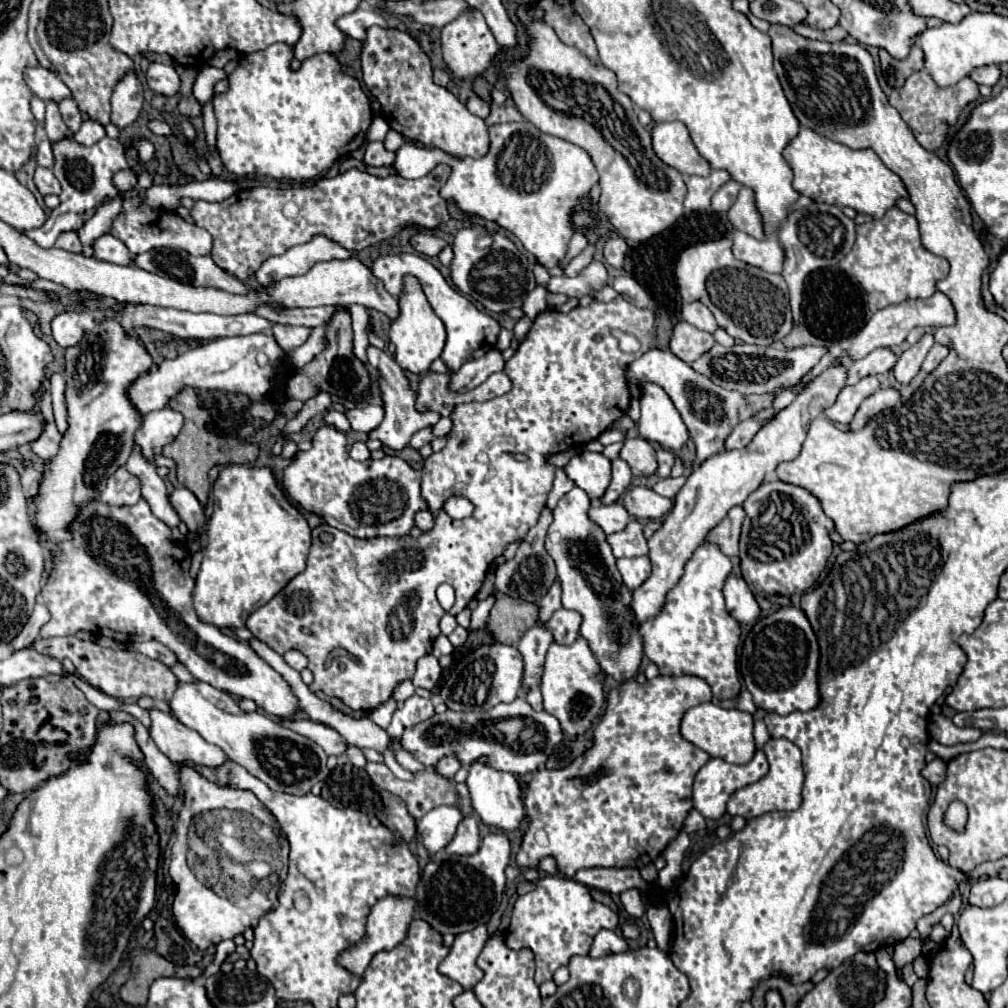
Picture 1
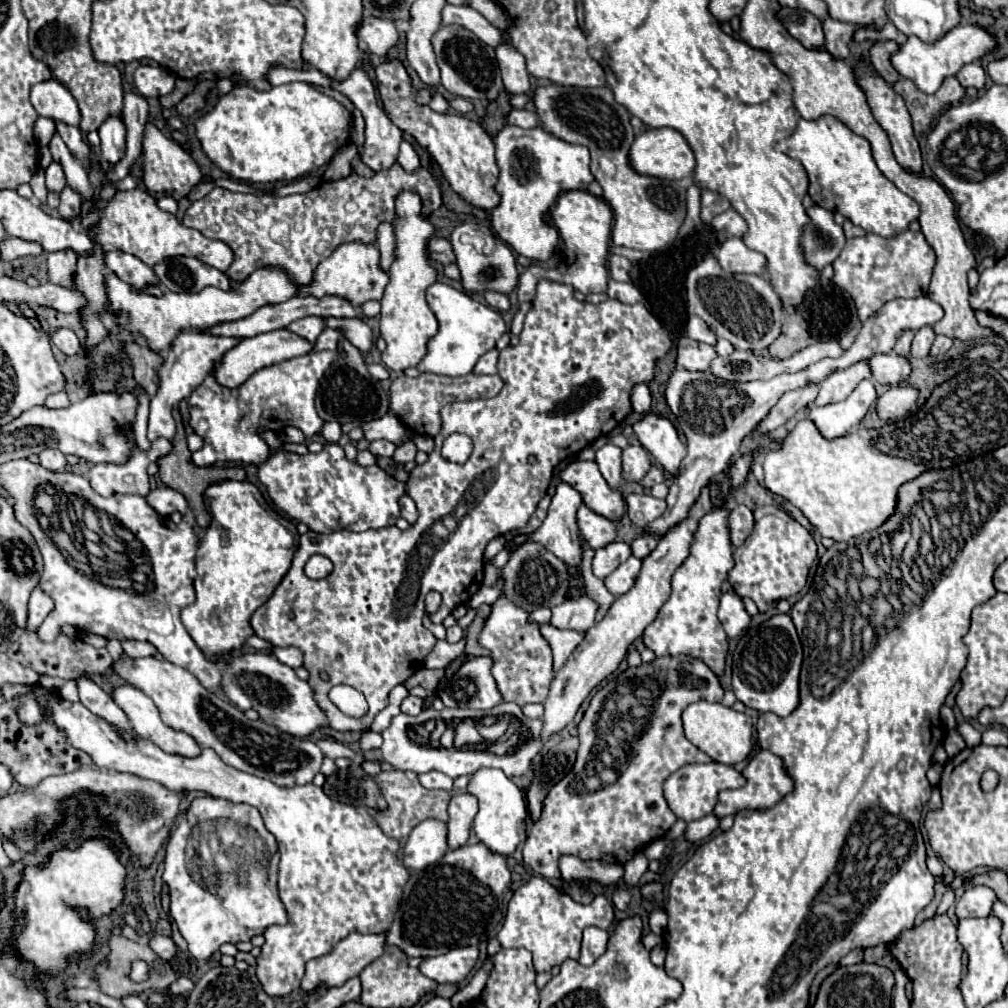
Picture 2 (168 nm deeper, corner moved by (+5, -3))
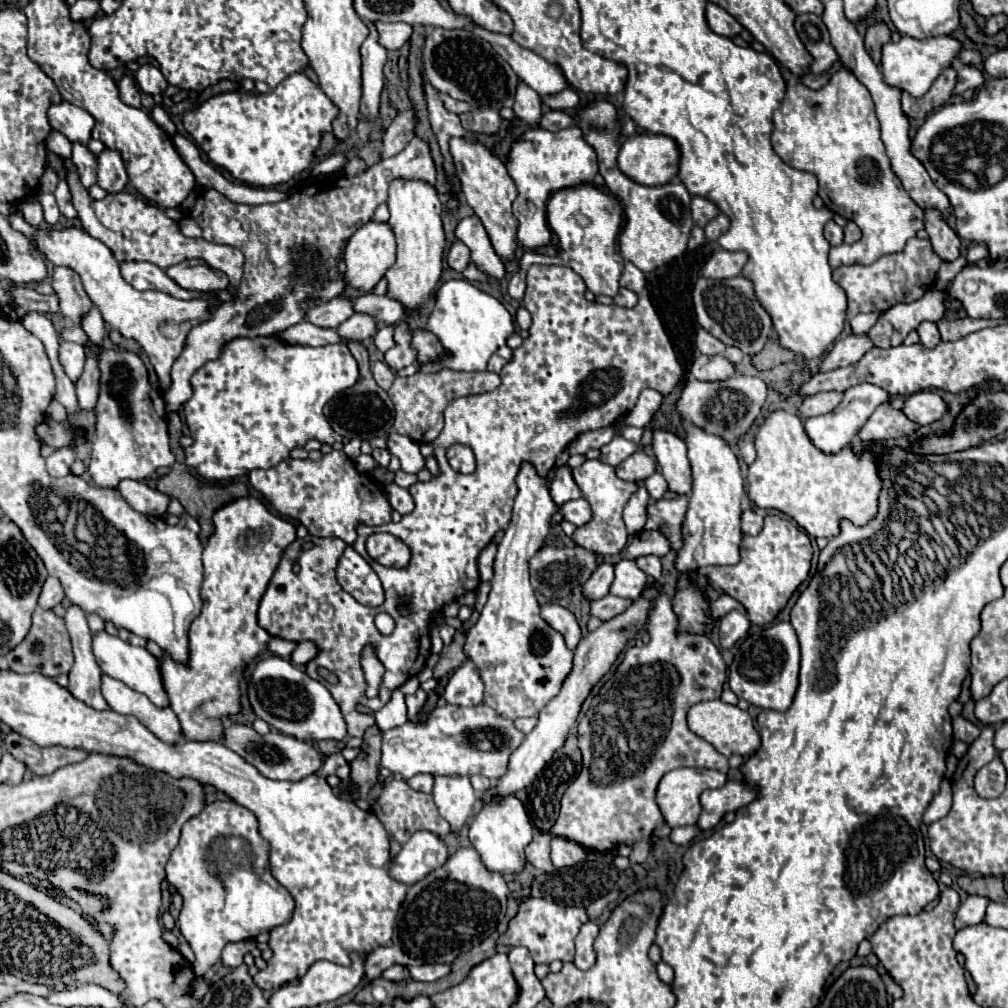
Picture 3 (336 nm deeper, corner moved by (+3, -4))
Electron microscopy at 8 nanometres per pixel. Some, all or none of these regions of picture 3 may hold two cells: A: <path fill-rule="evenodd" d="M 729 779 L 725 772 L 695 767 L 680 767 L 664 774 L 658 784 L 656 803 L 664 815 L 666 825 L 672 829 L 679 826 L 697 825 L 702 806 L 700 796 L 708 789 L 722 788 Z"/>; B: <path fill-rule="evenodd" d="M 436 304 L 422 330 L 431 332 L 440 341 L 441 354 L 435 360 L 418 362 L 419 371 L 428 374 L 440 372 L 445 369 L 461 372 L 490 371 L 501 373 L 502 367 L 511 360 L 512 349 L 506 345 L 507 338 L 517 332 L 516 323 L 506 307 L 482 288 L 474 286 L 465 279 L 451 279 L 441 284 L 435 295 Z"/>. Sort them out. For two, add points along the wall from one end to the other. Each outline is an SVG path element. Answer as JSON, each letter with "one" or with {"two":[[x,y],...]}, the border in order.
{"A":"one","B":{"two":[[505,345],[498,347],[489,356],[486,362],[487,370]]}}

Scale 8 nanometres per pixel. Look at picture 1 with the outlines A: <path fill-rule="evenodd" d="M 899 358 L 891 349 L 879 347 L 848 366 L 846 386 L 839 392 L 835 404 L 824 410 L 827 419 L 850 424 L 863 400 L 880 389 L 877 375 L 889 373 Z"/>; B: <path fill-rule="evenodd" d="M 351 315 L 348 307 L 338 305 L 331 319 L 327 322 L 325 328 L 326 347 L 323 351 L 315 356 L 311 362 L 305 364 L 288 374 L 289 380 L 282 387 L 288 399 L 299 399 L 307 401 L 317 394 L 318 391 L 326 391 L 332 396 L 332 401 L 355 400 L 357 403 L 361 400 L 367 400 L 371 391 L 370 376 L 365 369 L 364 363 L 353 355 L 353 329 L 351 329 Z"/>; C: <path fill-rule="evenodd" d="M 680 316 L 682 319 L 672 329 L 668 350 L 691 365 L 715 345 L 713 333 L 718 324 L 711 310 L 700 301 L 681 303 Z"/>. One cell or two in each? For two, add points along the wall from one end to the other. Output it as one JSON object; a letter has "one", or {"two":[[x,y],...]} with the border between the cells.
{"A":{"two":[[876,377],[873,374],[865,375],[857,382],[846,385]]},"B":"one","C":{"two":[[682,319],[692,323],[701,330],[712,333]]}}

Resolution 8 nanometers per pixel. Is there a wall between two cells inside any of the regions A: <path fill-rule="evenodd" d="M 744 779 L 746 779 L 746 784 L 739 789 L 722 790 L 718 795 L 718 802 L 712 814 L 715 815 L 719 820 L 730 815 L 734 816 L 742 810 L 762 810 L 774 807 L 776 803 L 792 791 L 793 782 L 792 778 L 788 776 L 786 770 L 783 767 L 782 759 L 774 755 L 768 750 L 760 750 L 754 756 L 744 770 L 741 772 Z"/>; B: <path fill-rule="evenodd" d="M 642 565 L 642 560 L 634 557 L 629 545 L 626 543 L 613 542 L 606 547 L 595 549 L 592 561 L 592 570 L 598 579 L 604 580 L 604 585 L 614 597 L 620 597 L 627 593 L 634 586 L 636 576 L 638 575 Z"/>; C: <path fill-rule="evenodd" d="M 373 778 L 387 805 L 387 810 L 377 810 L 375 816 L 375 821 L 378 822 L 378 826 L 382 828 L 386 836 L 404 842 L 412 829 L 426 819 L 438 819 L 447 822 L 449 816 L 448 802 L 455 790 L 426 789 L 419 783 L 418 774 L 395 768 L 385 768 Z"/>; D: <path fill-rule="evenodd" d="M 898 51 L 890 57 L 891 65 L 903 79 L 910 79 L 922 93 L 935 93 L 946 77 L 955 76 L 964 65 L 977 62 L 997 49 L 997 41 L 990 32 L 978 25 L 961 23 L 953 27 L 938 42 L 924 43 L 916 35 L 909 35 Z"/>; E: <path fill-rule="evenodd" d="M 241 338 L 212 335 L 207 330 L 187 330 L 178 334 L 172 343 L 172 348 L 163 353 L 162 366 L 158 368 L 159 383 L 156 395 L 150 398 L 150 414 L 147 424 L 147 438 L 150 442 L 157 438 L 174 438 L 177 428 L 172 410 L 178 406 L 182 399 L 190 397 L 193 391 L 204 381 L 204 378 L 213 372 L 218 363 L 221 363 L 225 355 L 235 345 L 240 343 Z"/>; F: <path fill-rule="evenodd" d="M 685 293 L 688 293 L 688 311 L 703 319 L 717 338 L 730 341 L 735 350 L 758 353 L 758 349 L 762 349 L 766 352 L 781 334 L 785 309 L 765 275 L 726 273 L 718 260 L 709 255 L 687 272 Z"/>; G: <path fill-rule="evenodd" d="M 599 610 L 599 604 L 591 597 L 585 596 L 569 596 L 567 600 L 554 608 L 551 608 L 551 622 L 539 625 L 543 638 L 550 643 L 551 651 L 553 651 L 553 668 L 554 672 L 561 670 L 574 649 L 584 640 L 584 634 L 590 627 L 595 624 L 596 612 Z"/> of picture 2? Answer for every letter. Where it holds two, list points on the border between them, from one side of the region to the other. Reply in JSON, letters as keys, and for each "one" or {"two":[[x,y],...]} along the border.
{"A":"one","B":{"two":[[631,555],[616,568],[602,579]]},"C":"one","D":"one","E":"one","F":"one","G":{"two":[[550,622],[559,628],[571,628],[582,633]]}}

